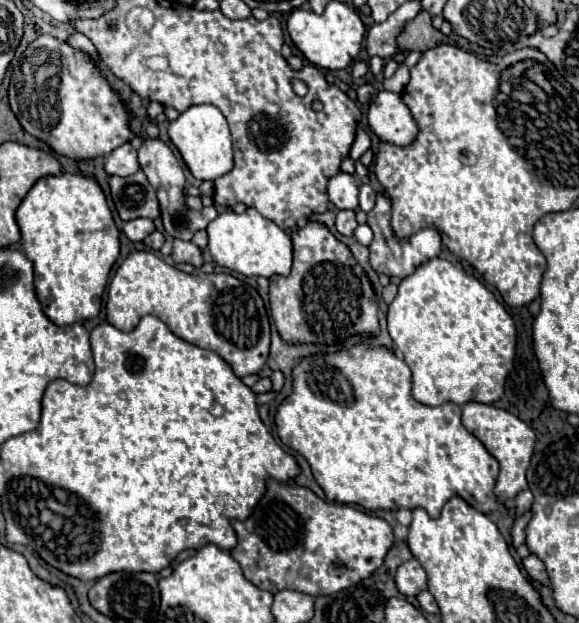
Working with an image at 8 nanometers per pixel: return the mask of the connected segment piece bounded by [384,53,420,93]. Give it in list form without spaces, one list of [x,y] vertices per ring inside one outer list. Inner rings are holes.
[[[410,53],[406,55],[406,59],[398,65],[398,71],[384,81],[384,89],[386,91],[394,91],[394,93],[402,93],[408,79],[410,79],[410,69],[416,65],[416,61],[420,59],[420,53]]]

